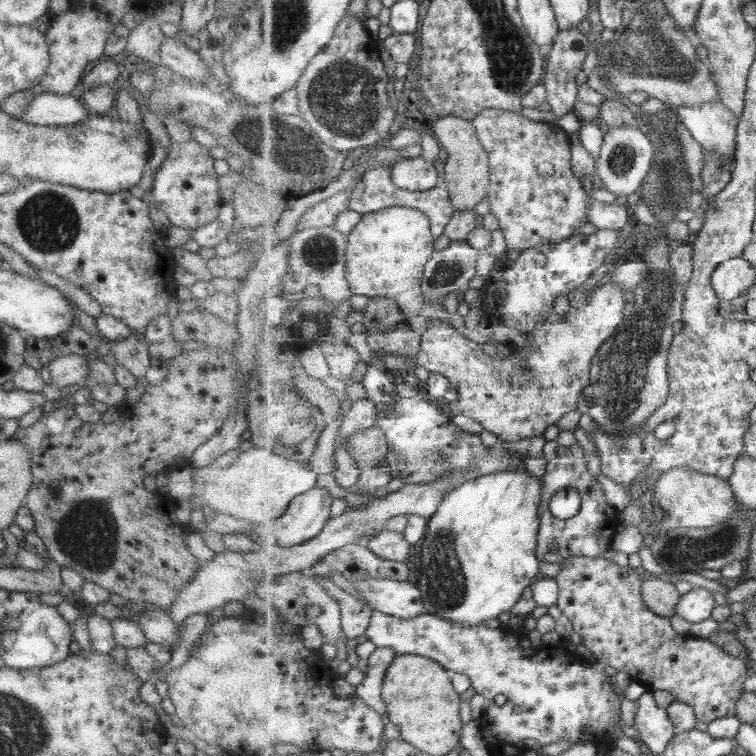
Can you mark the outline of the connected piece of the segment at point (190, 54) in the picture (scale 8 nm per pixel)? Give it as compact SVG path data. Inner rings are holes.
M164 37L158 53L160 62L165 67L187 80L205 78L210 72L210 68L201 60L196 51L185 47L183 42L173 37Z

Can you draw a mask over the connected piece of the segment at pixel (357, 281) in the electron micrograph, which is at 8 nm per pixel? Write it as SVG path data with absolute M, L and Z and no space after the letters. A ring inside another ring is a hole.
M405 206L383 208L363 215L361 222L347 237L346 279L350 282L353 294L392 298L399 303L408 319L417 316L428 319L443 314L437 314L432 309L433 304L422 291L426 265L436 252L431 220L425 212Z

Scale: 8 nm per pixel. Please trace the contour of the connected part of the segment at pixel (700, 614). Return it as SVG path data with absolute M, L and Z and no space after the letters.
M693 587L687 594L682 595L676 615L690 622L691 625L699 624L710 620L716 606L713 592L705 588Z

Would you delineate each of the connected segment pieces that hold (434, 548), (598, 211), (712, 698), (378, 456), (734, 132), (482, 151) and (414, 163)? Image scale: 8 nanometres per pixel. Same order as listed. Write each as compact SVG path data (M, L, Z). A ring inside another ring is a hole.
M517 469L516 471L499 471L491 476L481 476L475 480L469 480L459 488L456 488L450 494L444 496L444 499L439 505L438 511L428 519L427 532L425 533L424 541L421 544L420 552L420 565L415 572L415 580L423 593L423 602L425 603L425 613L436 614L452 620L456 623L467 623L468 625L475 626L476 624L483 623L489 618L504 619L509 610L517 604L517 600L521 598L523 590L527 586L531 587L532 584L539 579L539 557L538 557L538 536L540 533L540 524L542 517L540 516L540 504L542 503L543 494L543 480L542 477L535 478L529 476L525 469Z
M591 194L591 212L589 223L598 230L621 230L623 226L630 223L631 211L627 206L619 206L615 202L599 202Z
M574 556L566 558L562 562L562 569L559 570L555 577L558 585L560 586L560 595L558 598L558 608L563 612L563 619L567 619L572 623L573 630L581 636L582 643L590 650L590 652L596 656L598 663L601 665L615 668L617 671L623 671L631 678L631 681L635 683L641 683L649 691L667 691L673 696L674 701L683 702L689 704L694 709L696 718L698 721L705 722L708 725L715 720L724 717L735 717L737 714L737 708L739 700L742 699L743 692L745 690L745 680L747 680L747 660L733 657L726 652L726 649L721 648L709 639L699 639L689 634L679 635L671 627L671 620L664 616L659 616L658 613L654 613L648 606L644 598L642 597L642 582L637 576L635 569L629 566L621 566L611 559L603 556L597 558L589 558L588 556Z
M379 425L348 436L344 446L362 471L383 466L383 458L387 459L389 452L385 432Z
M707 103L694 107L678 107L678 118L689 130L693 139L701 144L703 153L715 151L722 154L722 163L735 161L736 138L738 135L738 116L723 103Z
M459 115L439 118L430 124L442 148L448 153L445 163L444 186L450 192L451 204L456 212L476 210L477 206L488 198L491 186L490 156L480 141L477 129L472 120Z
M404 158L393 164L395 185L410 192L424 192L439 186L439 170L426 158Z

